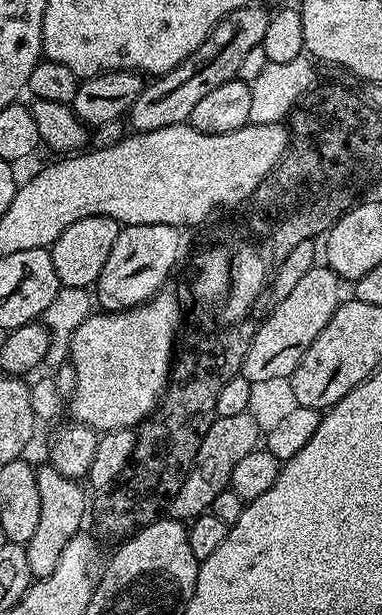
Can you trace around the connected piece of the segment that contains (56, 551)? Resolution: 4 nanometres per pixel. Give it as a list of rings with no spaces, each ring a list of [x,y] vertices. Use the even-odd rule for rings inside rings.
[[[48,463],[38,464],[36,471],[35,483],[39,483],[39,523],[35,535],[31,535],[31,539],[24,546],[27,567],[31,567],[31,575],[35,579],[40,579],[55,571],[67,543],[71,543],[75,534],[82,532],[84,525],[81,524],[84,523],[85,517],[87,521],[87,505],[85,509],[86,490],[80,480],[62,475]]]

